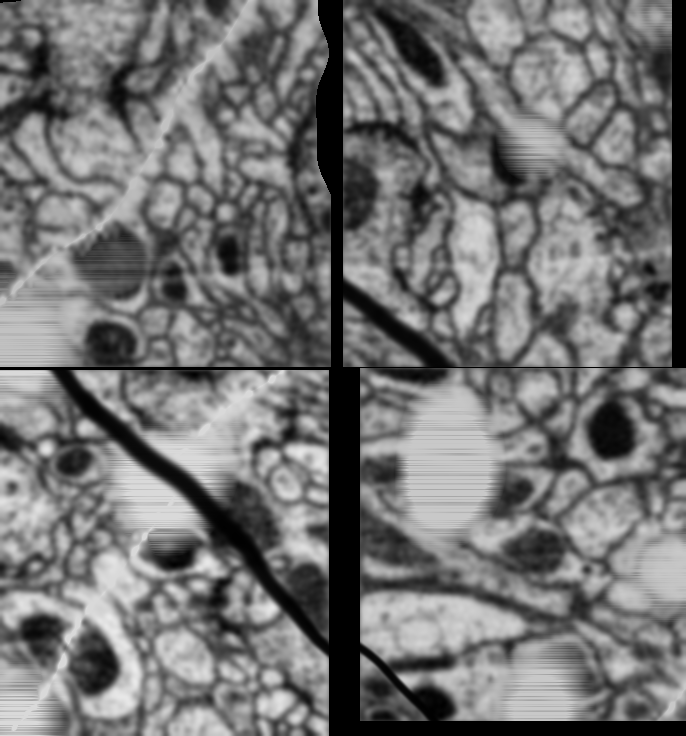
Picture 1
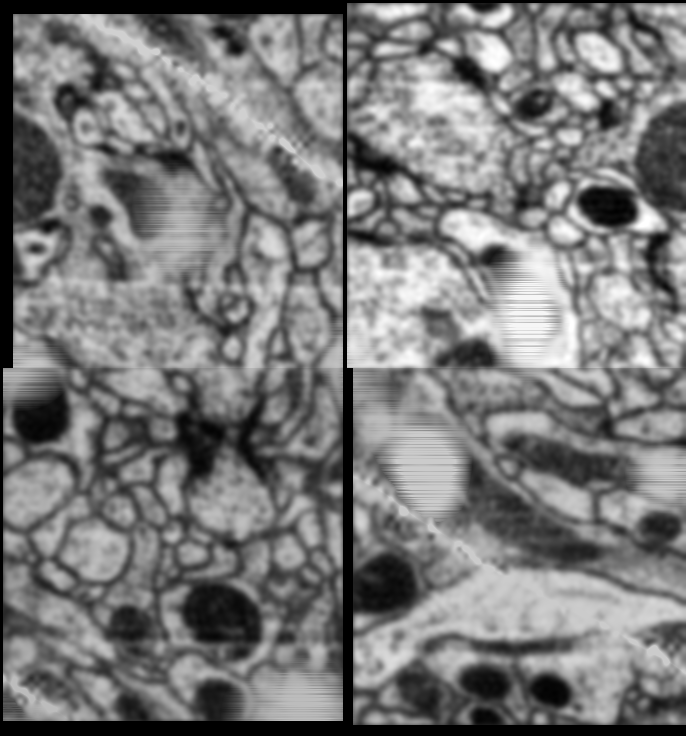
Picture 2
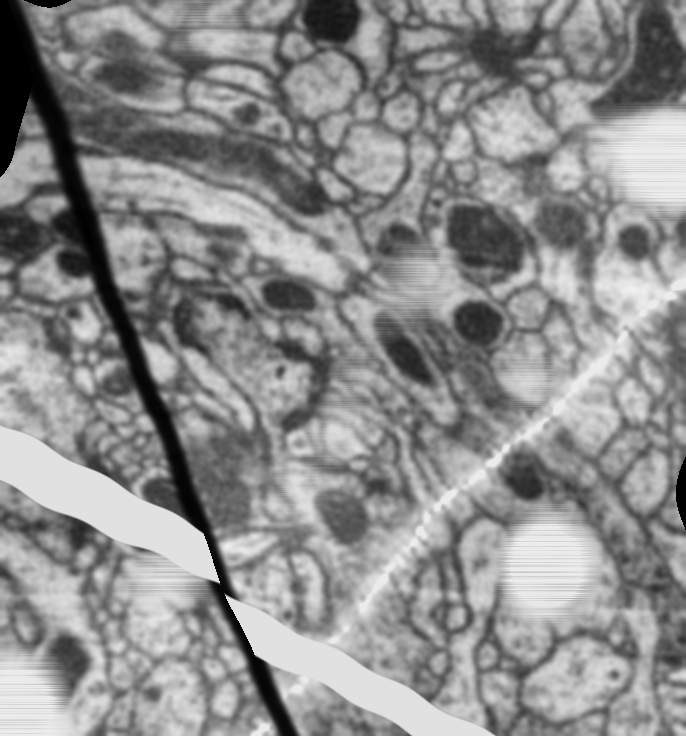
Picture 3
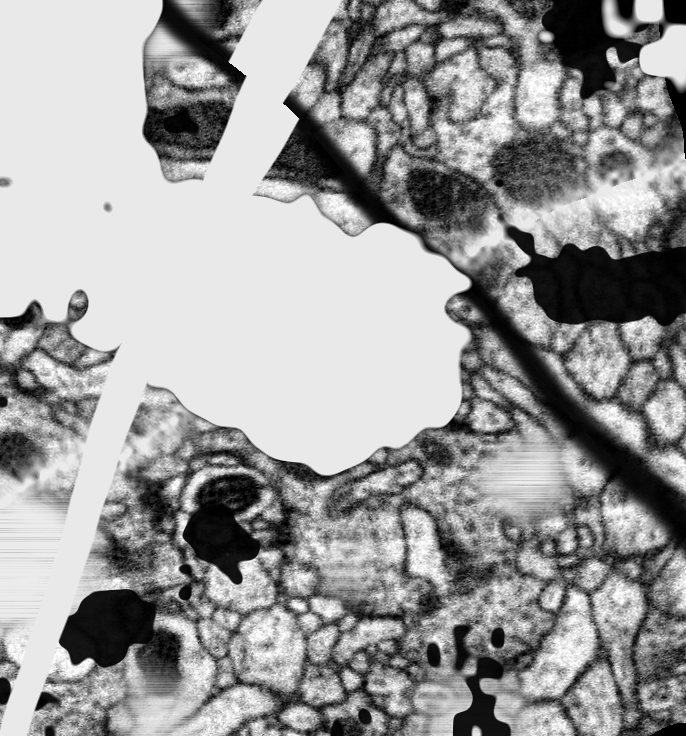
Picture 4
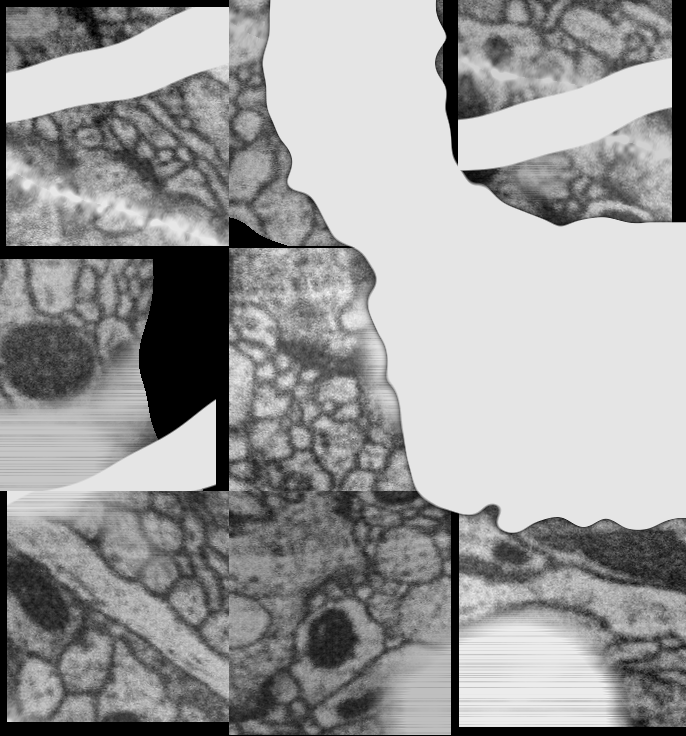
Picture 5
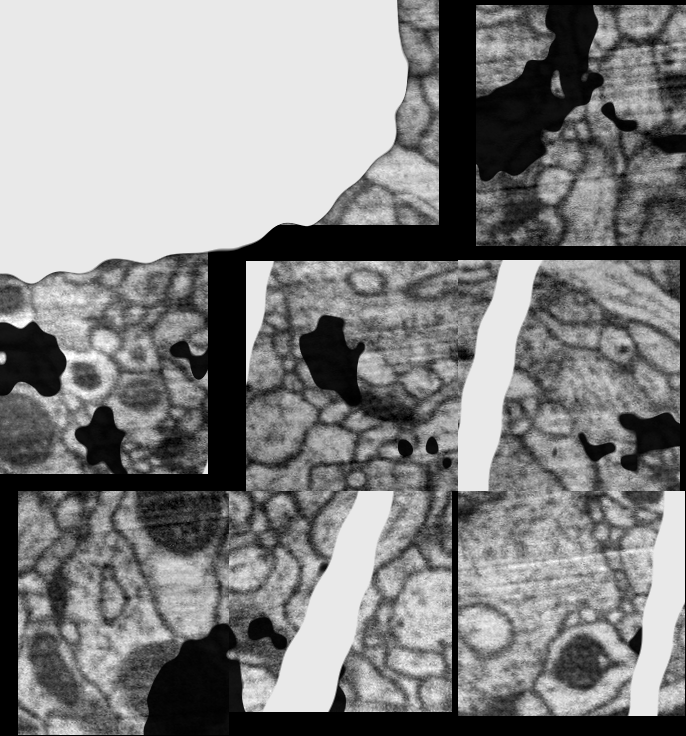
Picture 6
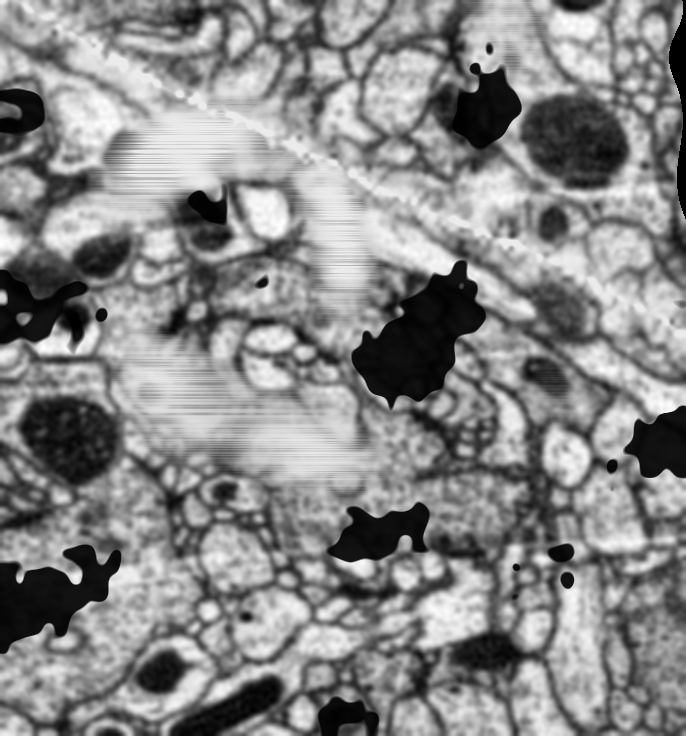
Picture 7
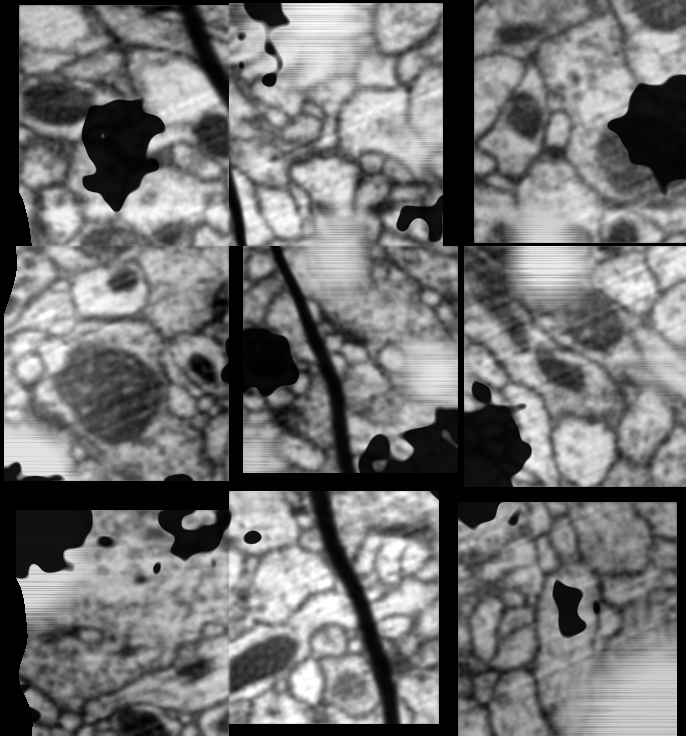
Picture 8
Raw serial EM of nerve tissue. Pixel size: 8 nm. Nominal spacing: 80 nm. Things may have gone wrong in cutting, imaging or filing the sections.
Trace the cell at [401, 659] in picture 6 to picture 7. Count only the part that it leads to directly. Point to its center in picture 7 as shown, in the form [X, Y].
[402, 151]

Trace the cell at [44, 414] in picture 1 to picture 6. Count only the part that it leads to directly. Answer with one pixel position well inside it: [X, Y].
[89, 374]

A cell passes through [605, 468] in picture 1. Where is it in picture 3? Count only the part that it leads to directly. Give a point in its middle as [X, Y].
[338, 11]

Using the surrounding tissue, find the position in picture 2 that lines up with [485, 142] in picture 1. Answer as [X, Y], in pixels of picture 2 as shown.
[279, 167]

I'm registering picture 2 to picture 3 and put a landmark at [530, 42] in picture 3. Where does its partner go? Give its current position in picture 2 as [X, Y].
[244, 419]

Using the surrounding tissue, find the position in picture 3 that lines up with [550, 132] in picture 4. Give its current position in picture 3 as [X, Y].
[581, 191]

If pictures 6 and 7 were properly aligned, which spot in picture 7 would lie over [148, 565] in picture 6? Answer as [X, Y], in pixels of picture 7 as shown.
[544, 19]

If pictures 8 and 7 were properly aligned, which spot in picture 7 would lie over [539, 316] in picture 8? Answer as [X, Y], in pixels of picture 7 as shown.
[512, 312]

